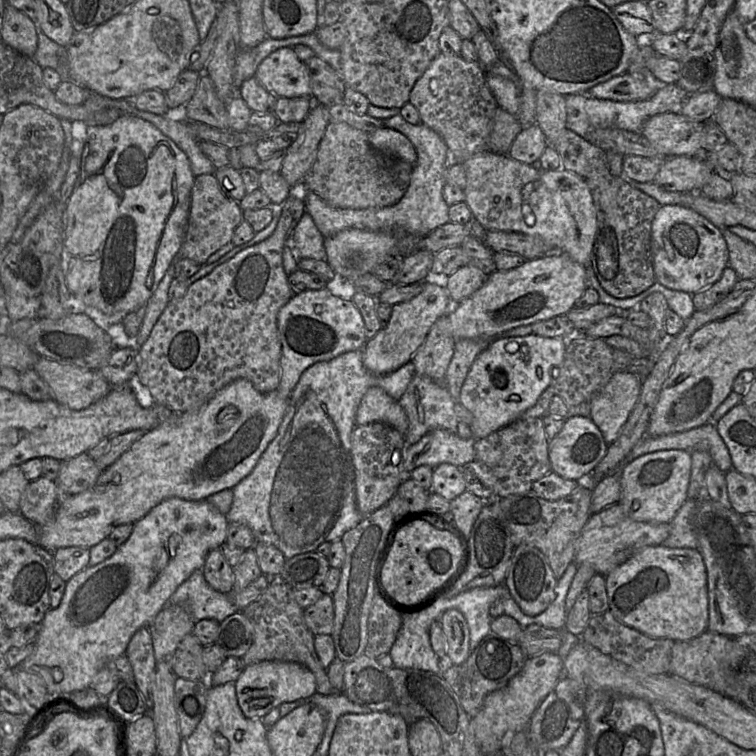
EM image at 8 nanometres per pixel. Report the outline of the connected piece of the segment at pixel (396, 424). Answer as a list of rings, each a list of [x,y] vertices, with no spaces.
[[[370,387],[363,395],[356,412],[356,426],[383,422],[405,437],[409,419],[399,401],[388,395],[381,387]]]

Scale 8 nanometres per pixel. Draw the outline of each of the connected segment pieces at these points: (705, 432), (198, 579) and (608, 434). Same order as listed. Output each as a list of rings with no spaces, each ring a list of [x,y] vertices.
[[[732,391],[727,396],[727,398],[718,406],[710,420],[705,425],[686,432],[673,433],[663,436],[644,436],[635,444],[630,453],[624,459],[624,464],[629,463],[644,454],[662,450],[684,450],[689,452],[705,451],[711,456],[712,465],[716,466],[722,472],[728,472],[732,469],[732,461],[725,443],[717,432],[716,425],[728,411],[730,411],[737,404],[741,403],[741,400],[742,395],[739,395]]]
[[[195,570],[169,597],[167,605],[183,607],[198,622],[213,619],[219,623],[240,609],[229,594],[214,590],[205,580],[203,570]]]
[[[618,372],[614,374],[605,386],[592,398],[589,417],[600,429],[605,442],[610,445],[619,436],[634,409],[640,393],[641,379],[632,373]]]

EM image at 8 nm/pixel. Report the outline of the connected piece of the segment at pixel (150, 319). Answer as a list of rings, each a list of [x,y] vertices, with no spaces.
[[[171,262],[167,272],[158,284],[151,298],[146,303],[146,312],[139,333],[135,339],[135,345],[139,348],[147,340],[153,326],[158,321],[160,315],[168,304],[168,290],[174,279],[174,265]]]

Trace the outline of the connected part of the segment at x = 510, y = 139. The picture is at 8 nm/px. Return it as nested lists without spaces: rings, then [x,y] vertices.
[[[500,106],[493,117],[493,125],[489,137],[490,151],[507,154],[520,132],[524,129],[515,115]]]

